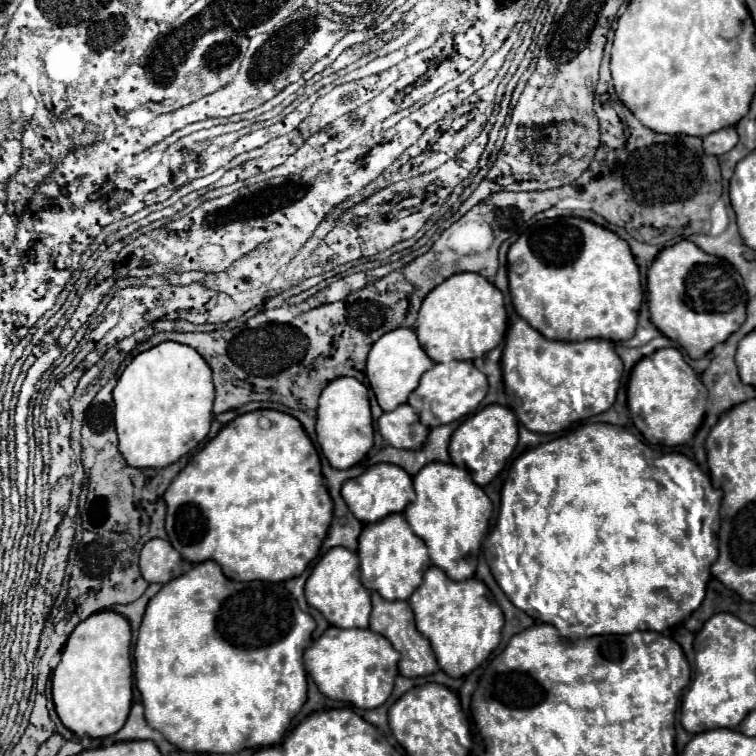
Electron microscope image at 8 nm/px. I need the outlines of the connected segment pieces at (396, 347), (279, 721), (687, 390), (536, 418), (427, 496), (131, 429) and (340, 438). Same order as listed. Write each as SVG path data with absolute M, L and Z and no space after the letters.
M398 327L394 331L388 331L388 335L382 335L368 353L368 365L366 375L370 379L370 387L378 399L378 405L382 411L392 411L400 403L408 401L408 395L418 387L420 377L434 365L434 361L426 355L426 351L420 347L414 329Z
M204 561L194 565L188 573L168 581L162 589L150 599L148 611L144 613L144 623L140 625L140 635L134 647L136 659L136 687L142 693L142 705L146 721L152 729L160 731L172 745L180 747L182 751L208 751L208 753L236 753L246 747L266 747L280 743L282 735L290 727L292 717L300 711L306 703L306 671L302 665L302 653L310 643L310 635L316 629L316 621L300 611L296 599L286 591L282 583L264 583L264 581L250 581L250 583L236 583L224 577L220 565L216 561Z
M676 347L658 349L656 353L640 359L632 369L628 383L628 409L636 429L650 445L656 441L660 445L674 447L690 441L704 419L706 401L708 389Z
M516 319L502 353L502 373L508 407L534 433L558 433L572 423L612 407L622 377L622 359L606 339L550 341L524 319Z
M440 461L424 465L414 475L414 489L416 499L404 509L404 517L412 531L424 539L432 563L450 579L460 581L472 577L478 563L478 549L492 517L492 503L488 495L472 481L466 469Z
M162 341L138 353L114 387L114 423L120 453L128 465L138 469L174 463L206 439L212 423L212 403L212 369L194 347Z
M340 377L328 383L328 387L322 389L318 411L316 411L316 433L318 443L326 459L332 467L348 469L354 467L362 457L370 451L374 445L374 427L372 427L372 415L370 415L370 403L368 403L368 387L360 383L358 379Z

